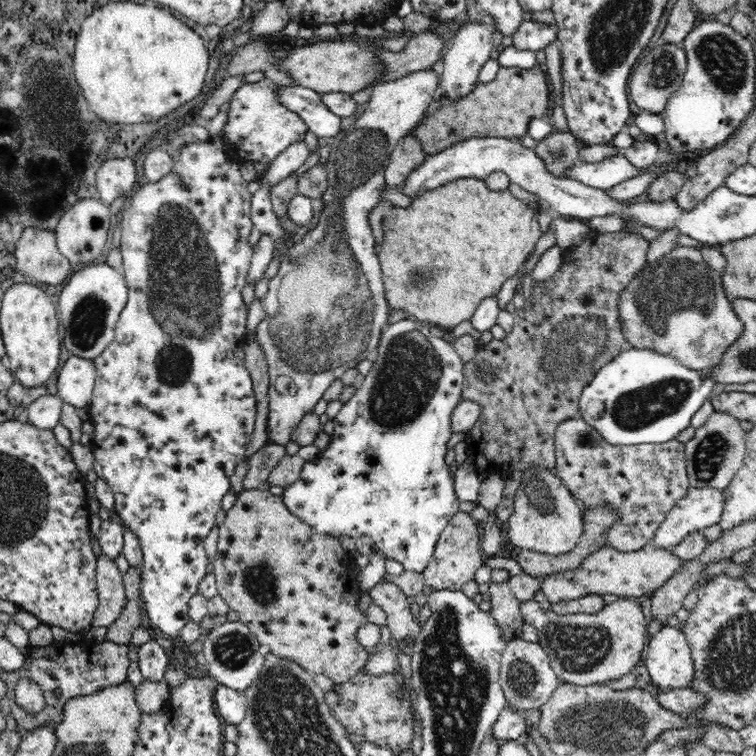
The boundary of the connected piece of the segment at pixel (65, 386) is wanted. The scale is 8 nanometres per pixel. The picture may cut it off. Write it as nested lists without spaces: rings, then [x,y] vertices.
[[[70,356],[58,376],[58,398],[80,408],[88,408],[96,386],[96,366],[90,360]]]

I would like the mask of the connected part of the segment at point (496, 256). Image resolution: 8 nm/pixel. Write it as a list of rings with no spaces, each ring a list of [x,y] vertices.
[[[462,178],[462,180],[456,180],[456,182],[448,182],[446,186],[440,186],[436,190],[430,190],[426,194],[418,194],[408,208],[388,210],[386,216],[384,216],[384,220],[382,220],[382,230],[384,230],[384,240],[380,244],[378,258],[382,262],[382,280],[384,280],[384,286],[386,286],[386,300],[390,304],[390,308],[404,310],[408,318],[414,318],[420,324],[438,326],[442,330],[454,330],[462,322],[470,322],[470,318],[478,310],[480,302],[486,300],[486,298],[496,296],[500,292],[500,288],[504,286],[504,282],[508,278],[512,278],[524,266],[524,262],[536,250],[536,244],[538,244],[540,236],[542,236],[540,224],[538,224],[538,216],[522,200],[516,200],[510,194],[510,190],[502,190],[502,192],[488,190],[486,188],[486,182],[484,180],[478,180],[478,178]]]

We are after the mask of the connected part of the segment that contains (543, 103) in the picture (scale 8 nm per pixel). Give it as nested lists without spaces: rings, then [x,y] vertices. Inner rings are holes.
[[[536,64],[534,68],[506,68],[502,66],[498,76],[488,82],[474,86],[474,90],[458,100],[436,98],[434,108],[426,112],[424,120],[412,130],[414,138],[422,144],[428,156],[440,154],[446,148],[466,142],[470,138],[504,138],[516,140],[528,136],[528,126],[532,118],[546,118],[548,112],[548,84],[544,72]]]

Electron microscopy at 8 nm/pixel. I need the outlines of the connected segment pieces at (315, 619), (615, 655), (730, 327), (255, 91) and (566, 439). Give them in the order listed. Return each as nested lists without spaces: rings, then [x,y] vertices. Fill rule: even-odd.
[[[260,488],[260,490],[244,490],[242,494],[238,494],[238,502],[234,504],[234,508],[230,508],[226,512],[226,522],[220,526],[220,538],[218,538],[218,554],[214,558],[212,564],[212,574],[216,578],[216,586],[218,586],[218,594],[222,596],[222,600],[230,606],[232,612],[238,612],[240,622],[244,622],[250,632],[256,636],[256,640],[260,640],[260,644],[268,644],[270,646],[270,654],[284,658],[284,660],[292,660],[298,662],[298,666],[302,666],[306,672],[310,672],[312,676],[324,674],[328,678],[334,680],[334,684],[344,684],[350,678],[354,678],[354,674],[358,674],[370,658],[370,652],[358,642],[356,632],[360,626],[366,624],[366,616],[360,614],[358,610],[358,600],[362,596],[362,588],[358,582],[358,570],[356,570],[356,560],[354,556],[342,548],[338,538],[332,536],[324,536],[314,532],[306,522],[302,522],[298,516],[294,516],[286,504],[282,502],[282,496],[274,496],[268,488]]]
[[[620,598],[614,604],[604,606],[598,614],[556,614],[548,610],[546,604],[530,600],[522,604],[520,614],[538,630],[540,644],[550,656],[558,680],[564,684],[592,686],[614,682],[632,674],[640,662],[646,640],[646,616],[642,604],[634,598]]]
[[[678,246],[670,254],[662,256],[660,260],[642,266],[630,280],[630,284],[620,292],[618,302],[618,314],[622,318],[622,332],[624,338],[630,342],[632,348],[642,350],[654,350],[658,354],[672,356],[682,366],[690,370],[714,370],[722,364],[724,354],[742,338],[744,324],[738,320],[738,314],[734,312],[732,300],[726,296],[724,284],[722,284],[722,272],[708,266],[702,258],[702,250]]]
[[[264,78],[256,84],[244,84],[234,92],[228,108],[228,122],[224,126],[224,140],[228,140],[226,150],[240,166],[244,162],[262,162],[270,166],[288,146],[304,142],[308,126],[278,100],[278,90],[280,88],[270,78]]]
[[[582,416],[562,422],[556,430],[556,468],[566,488],[582,510],[610,504],[620,512],[620,520],[608,530],[608,548],[636,552],[652,542],[670,510],[688,494],[686,446],[678,440],[642,446],[612,446],[588,426]]]

